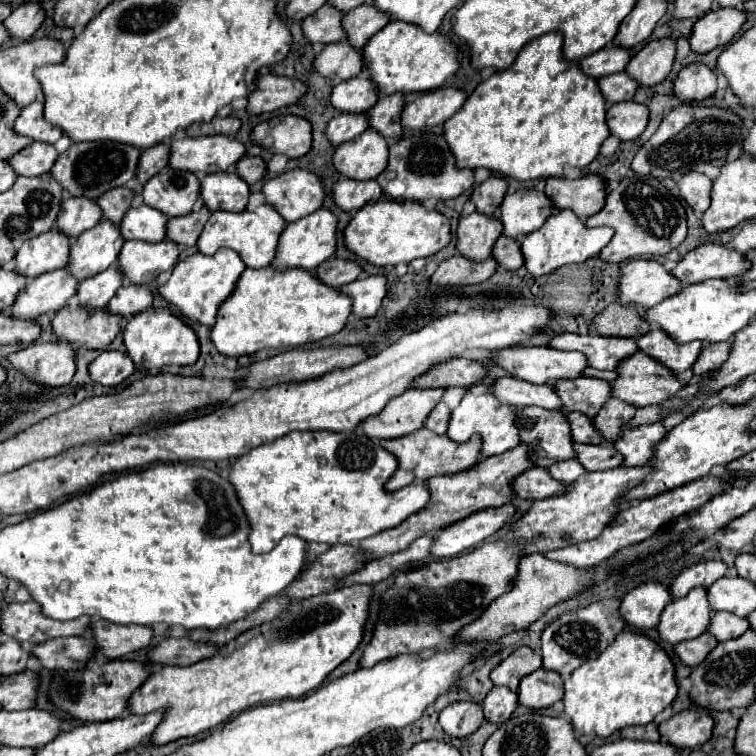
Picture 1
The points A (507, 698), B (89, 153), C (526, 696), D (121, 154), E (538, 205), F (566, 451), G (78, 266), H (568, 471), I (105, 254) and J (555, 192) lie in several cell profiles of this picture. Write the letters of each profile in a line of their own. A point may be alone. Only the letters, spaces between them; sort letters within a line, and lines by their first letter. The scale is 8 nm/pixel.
A
B D
C
E
F
G I
H
J

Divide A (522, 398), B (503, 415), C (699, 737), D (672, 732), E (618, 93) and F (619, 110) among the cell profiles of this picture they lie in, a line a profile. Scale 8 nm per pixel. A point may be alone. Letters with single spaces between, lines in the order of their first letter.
A
B
C D
E
F

